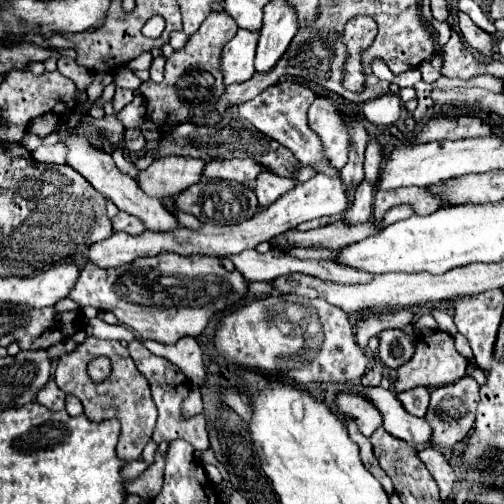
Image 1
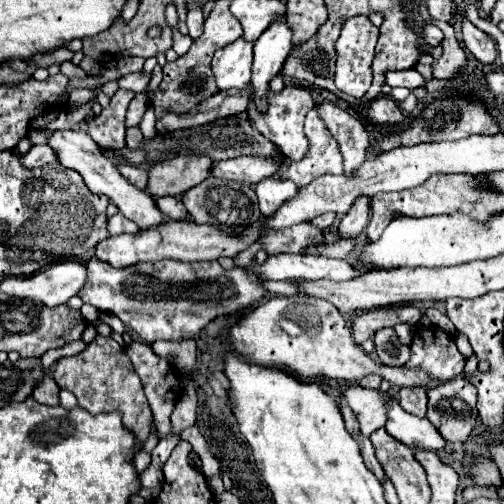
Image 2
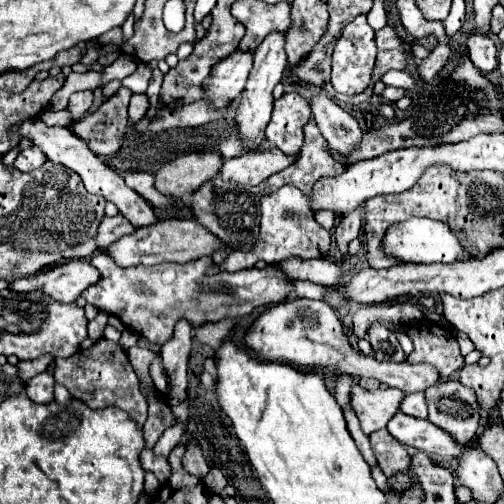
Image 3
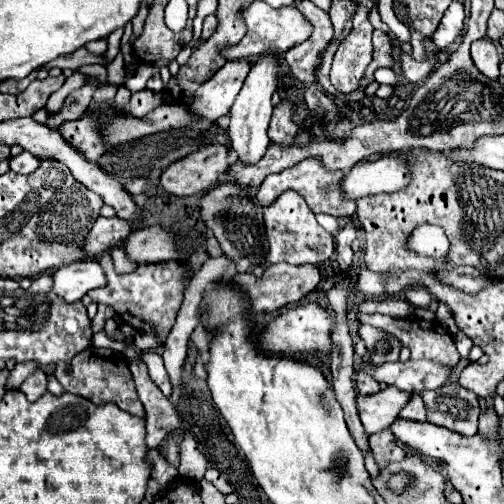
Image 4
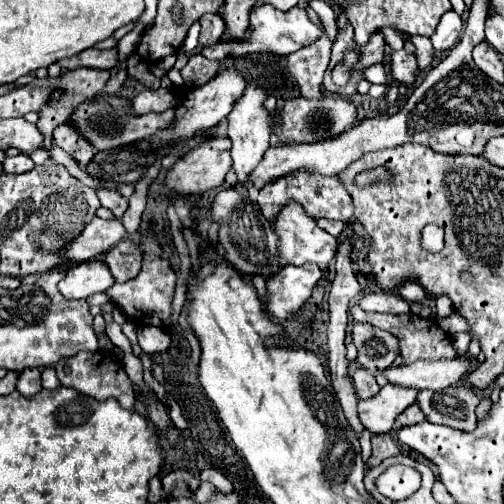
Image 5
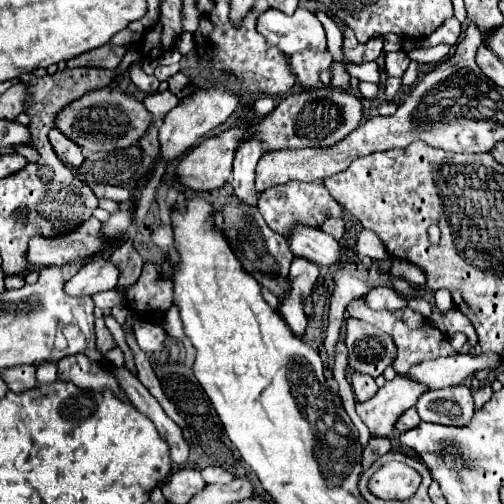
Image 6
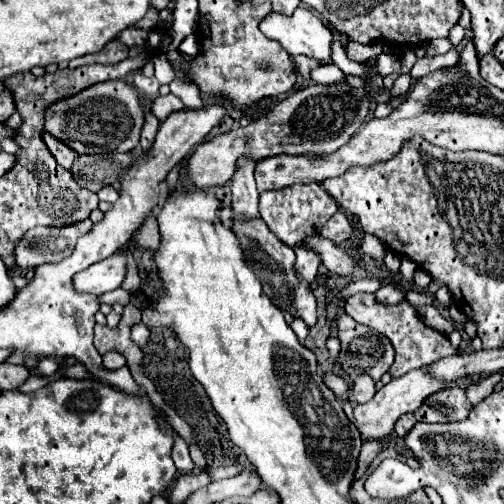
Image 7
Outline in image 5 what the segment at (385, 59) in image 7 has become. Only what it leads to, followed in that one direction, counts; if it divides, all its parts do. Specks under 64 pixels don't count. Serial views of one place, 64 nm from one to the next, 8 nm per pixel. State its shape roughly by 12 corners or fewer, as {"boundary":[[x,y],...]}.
{"boundary":[[391,54],[390,74],[402,84],[416,82],[416,56]]}

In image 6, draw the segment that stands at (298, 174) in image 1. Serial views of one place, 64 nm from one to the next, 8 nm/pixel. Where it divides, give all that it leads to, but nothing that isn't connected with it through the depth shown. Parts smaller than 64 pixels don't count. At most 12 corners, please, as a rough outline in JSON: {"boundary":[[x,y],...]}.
{"boundary":[[322,180],[288,182],[258,198],[266,224],[320,228],[344,216]]}

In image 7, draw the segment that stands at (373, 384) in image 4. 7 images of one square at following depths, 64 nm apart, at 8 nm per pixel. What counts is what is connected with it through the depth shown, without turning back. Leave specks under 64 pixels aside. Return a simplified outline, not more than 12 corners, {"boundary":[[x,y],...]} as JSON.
{"boundary":[[360,374],[352,382],[352,396],[366,404],[376,394],[374,380]]}

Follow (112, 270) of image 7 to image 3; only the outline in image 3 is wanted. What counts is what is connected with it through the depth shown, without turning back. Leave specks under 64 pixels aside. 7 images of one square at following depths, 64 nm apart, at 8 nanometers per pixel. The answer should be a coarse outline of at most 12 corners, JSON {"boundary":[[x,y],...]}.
{"boundary":[[68,262],[20,278],[14,292],[42,290],[58,302],[100,280],[90,262]]}

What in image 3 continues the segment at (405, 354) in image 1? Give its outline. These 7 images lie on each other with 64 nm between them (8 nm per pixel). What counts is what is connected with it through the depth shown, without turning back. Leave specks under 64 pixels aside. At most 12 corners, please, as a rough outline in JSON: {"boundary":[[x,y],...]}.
{"boundary":[[380,324],[366,338],[376,360],[404,362],[404,350],[394,332]]}

